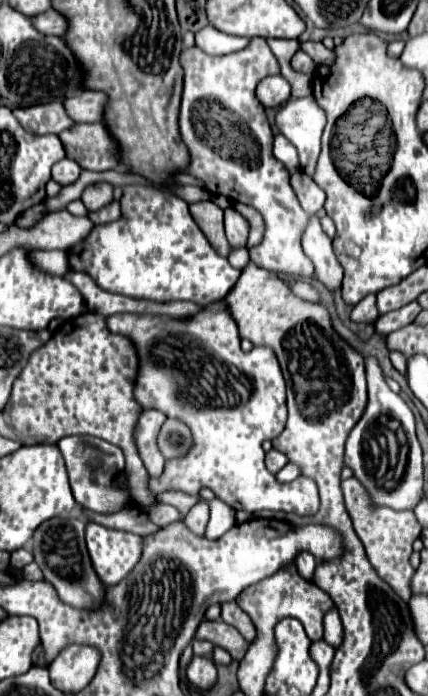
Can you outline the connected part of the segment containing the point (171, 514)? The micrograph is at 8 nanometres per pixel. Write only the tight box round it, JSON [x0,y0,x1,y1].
[149,504,181,528]

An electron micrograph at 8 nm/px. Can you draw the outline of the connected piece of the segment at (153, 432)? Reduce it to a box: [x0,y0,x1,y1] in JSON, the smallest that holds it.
[135,410,167,477]

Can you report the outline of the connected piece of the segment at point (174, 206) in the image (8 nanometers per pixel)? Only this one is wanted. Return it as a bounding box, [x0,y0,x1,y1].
[67,184,239,304]

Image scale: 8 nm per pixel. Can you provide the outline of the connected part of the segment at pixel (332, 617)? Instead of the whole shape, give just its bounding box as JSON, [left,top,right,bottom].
[323,608,343,648]

